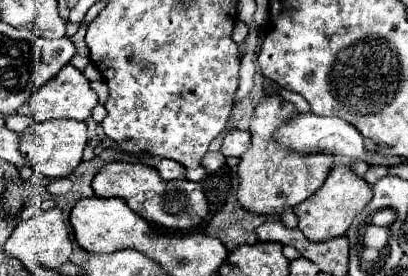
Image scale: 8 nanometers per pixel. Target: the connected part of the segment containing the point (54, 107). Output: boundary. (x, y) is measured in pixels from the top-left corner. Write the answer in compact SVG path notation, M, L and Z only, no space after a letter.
M64 65L58 71L58 77L38 87L36 93L30 97L28 105L32 111L33 119L37 122L50 121L50 119L76 119L84 121L90 117L94 105L98 103L98 95L90 89L90 81L72 65Z

